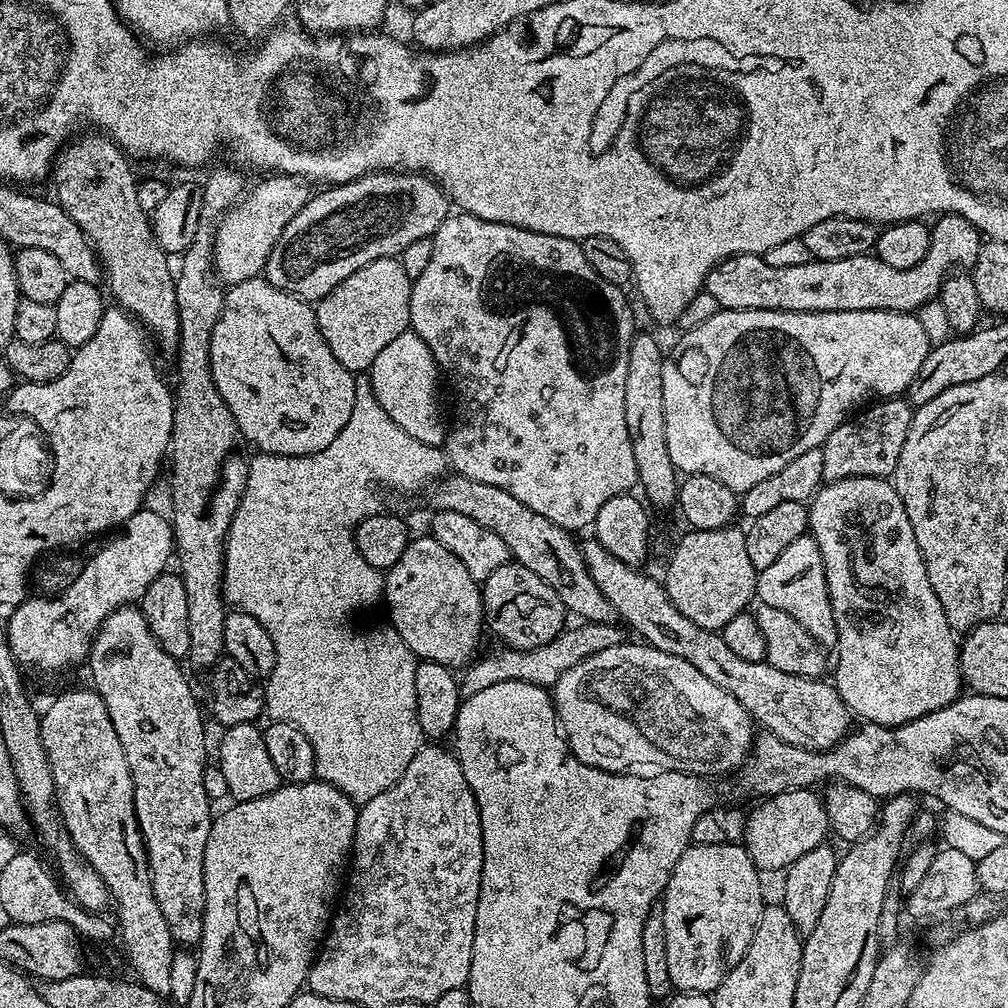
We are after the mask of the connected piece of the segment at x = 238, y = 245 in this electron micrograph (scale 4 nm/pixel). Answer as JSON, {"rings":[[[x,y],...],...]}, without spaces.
{"rings":[[[272,174],[264,178],[261,184],[256,184],[253,188],[251,185],[247,195],[237,200],[220,217],[214,228],[212,266],[221,285],[231,286],[246,282],[263,273],[270,258],[270,250],[274,250],[282,230],[286,230],[290,218],[294,218],[294,214],[298,214],[298,210],[306,206],[310,195],[308,188],[309,185],[299,176]]]}

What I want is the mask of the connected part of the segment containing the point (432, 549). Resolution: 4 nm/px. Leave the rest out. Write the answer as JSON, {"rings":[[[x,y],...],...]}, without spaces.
{"rings":[[[430,534],[409,539],[406,550],[402,550],[402,558],[387,569],[384,576],[384,604],[386,615],[398,630],[402,642],[411,650],[412,655],[420,660],[438,662],[453,670],[463,669],[477,659],[476,651],[480,648],[480,631],[485,631],[484,598],[481,585],[462,566],[459,558],[454,558],[442,542],[438,542]]]}

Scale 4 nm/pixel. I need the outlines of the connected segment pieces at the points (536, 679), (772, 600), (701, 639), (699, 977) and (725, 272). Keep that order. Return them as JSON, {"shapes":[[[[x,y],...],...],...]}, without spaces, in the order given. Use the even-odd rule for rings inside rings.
{"shapes":[[[[577,623],[577,628],[565,627],[546,646],[538,646],[534,650],[518,652],[515,650],[500,650],[494,656],[483,656],[467,669],[468,677],[463,677],[462,688],[465,693],[486,690],[486,686],[494,686],[494,682],[530,682],[539,688],[551,689],[570,666],[590,658],[590,654],[598,654],[598,650],[606,650],[615,644],[625,643],[626,636],[619,632],[616,624]]],[[[810,534],[794,538],[785,552],[770,566],[759,569],[756,577],[756,596],[759,603],[786,610],[790,618],[795,618],[818,643],[835,645],[836,627],[830,606],[830,594],[826,586],[826,570],[818,542]]],[[[595,538],[583,541],[582,551],[590,578],[598,582],[598,590],[602,590],[610,606],[614,606],[617,617],[625,620],[640,635],[637,637],[643,643],[690,662],[698,674],[706,674],[706,678],[722,686],[726,694],[734,694],[763,731],[774,733],[790,746],[811,752],[827,752],[844,739],[850,713],[835,683],[828,681],[827,684],[824,678],[786,674],[786,670],[774,670],[774,666],[766,662],[745,662],[730,650],[730,646],[726,646],[720,632],[711,632],[690,622],[690,618],[670,602],[659,579],[651,580],[640,573],[639,567],[614,558],[614,554],[610,554],[610,550],[602,547]]],[[[732,843],[718,846],[692,844],[682,858],[678,858],[678,866],[674,866],[670,882],[664,888],[662,911],[666,926],[666,962],[670,965],[670,982],[676,992],[715,992],[722,978],[726,978],[742,954],[746,954],[750,938],[754,938],[754,930],[766,906],[766,899],[760,893],[762,876],[743,843]]],[[[940,214],[931,225],[930,250],[918,266],[910,270],[894,270],[874,254],[838,258],[808,259],[798,266],[770,266],[763,255],[747,252],[731,256],[716,264],[706,278],[703,291],[714,297],[721,309],[782,310],[783,312],[841,312],[842,310],[886,310],[887,312],[919,313],[923,304],[940,295],[947,276],[957,270],[971,269],[978,258],[982,237],[966,218]]]]}

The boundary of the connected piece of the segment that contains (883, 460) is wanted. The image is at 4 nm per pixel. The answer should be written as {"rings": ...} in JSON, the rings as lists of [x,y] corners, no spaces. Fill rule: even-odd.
{"rings":[[[886,398],[871,405],[866,412],[861,411],[855,420],[844,421],[833,430],[824,444],[823,450],[823,478],[825,483],[845,480],[848,477],[878,477],[888,478],[895,472],[898,457],[902,452],[902,445],[909,433],[909,424],[912,421],[913,407],[902,398]]]}

